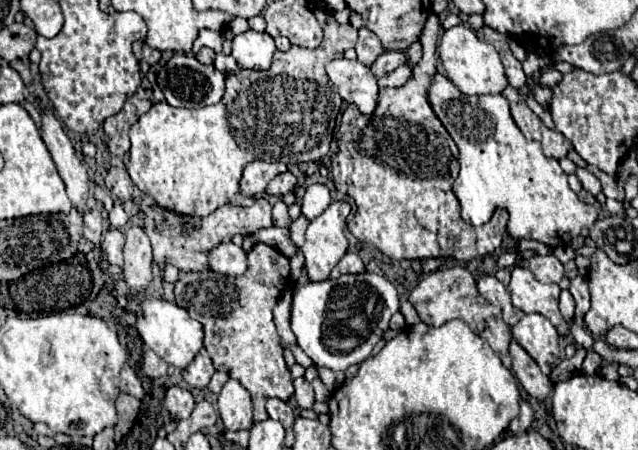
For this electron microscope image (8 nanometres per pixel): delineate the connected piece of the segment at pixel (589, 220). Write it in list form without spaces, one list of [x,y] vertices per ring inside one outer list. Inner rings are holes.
[[[440,72],[434,74],[434,82],[430,88],[432,96],[432,110],[438,116],[438,120],[444,124],[452,140],[456,142],[460,150],[460,174],[454,180],[454,194],[460,200],[462,206],[462,218],[470,222],[472,226],[482,226],[492,218],[492,212],[496,208],[506,208],[510,214],[508,220],[508,234],[516,240],[520,238],[532,238],[538,242],[544,242],[550,248],[568,244],[574,236],[586,236],[590,226],[596,222],[598,212],[594,206],[584,204],[578,200],[578,196],[570,190],[564,170],[560,168],[558,160],[546,158],[542,154],[542,148],[534,140],[526,140],[524,134],[518,130],[510,116],[508,102],[502,94],[488,94],[488,96],[464,96],[462,92],[454,90],[456,86]]]

